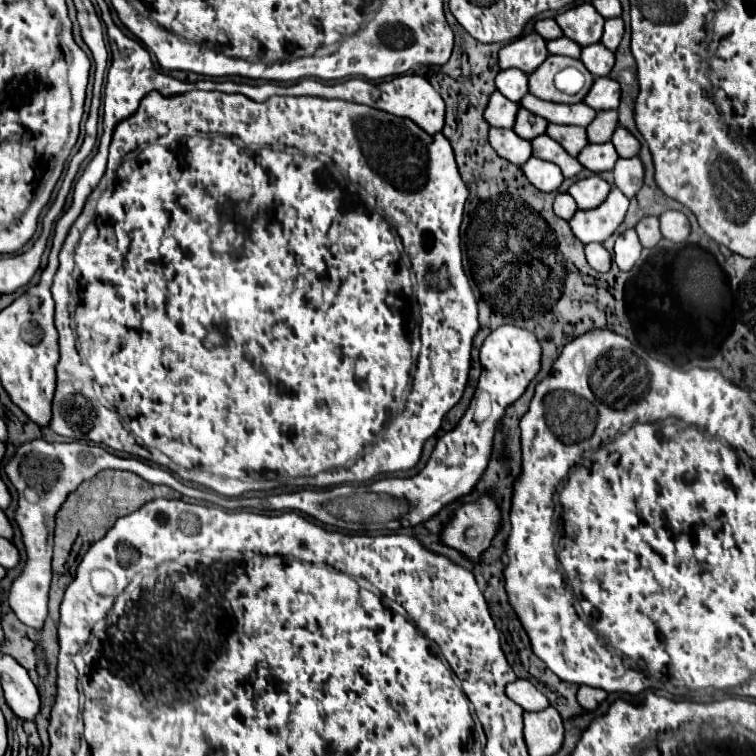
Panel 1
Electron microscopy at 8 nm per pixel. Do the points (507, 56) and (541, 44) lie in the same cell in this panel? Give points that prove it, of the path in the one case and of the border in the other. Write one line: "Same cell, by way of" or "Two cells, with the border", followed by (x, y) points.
Same cell, by way of (524, 45)

